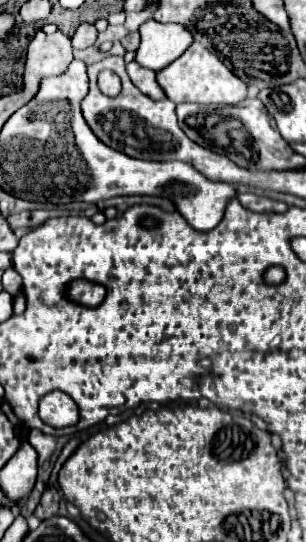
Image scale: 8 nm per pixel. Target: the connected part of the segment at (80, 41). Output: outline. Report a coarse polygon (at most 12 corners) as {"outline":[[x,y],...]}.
{"outline":[[81,24],[71,38],[75,48],[95,44],[95,24]]}

